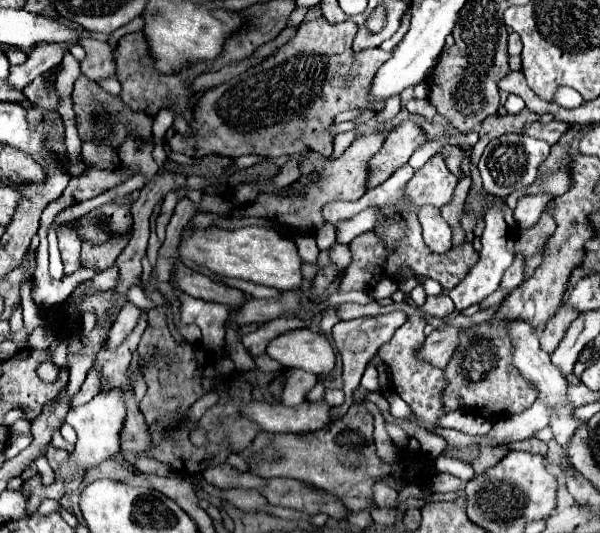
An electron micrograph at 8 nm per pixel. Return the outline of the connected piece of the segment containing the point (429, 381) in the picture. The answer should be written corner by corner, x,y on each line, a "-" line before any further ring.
439,294
439,296
427,296
427,302
425,306
419,306
417,310
407,306
405,302
401,304
389,304
389,306
379,306
377,302
371,302
367,306
359,306
359,304
337,304
337,316
341,320
349,320
353,316
377,316
377,314
385,314
385,312
391,312
391,310
403,310
407,314
407,322
393,334
393,338
381,346
381,350
377,352
379,358
389,366
389,372
391,372
391,384
393,384
393,390
411,406
414,415
421,418
421,422
417,422
419,426
427,428
427,430
435,430
437,428
437,422
439,416
443,416
443,406
441,406
441,390
447,386
447,380
443,376
443,370
439,368
433,368
421,360
417,360
417,348
425,342
425,322
423,322
423,314
431,314
431,316
449,316
453,314
455,306
451,302
451,298
447,294

